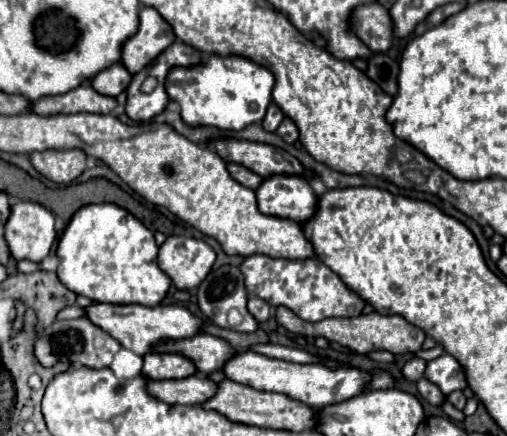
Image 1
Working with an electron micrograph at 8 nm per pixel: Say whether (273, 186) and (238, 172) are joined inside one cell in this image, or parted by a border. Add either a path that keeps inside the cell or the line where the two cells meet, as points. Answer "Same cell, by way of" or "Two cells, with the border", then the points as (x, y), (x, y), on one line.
Two cells, with the border (255, 190), (258, 189), (258, 187), (260, 187), (264, 179)

